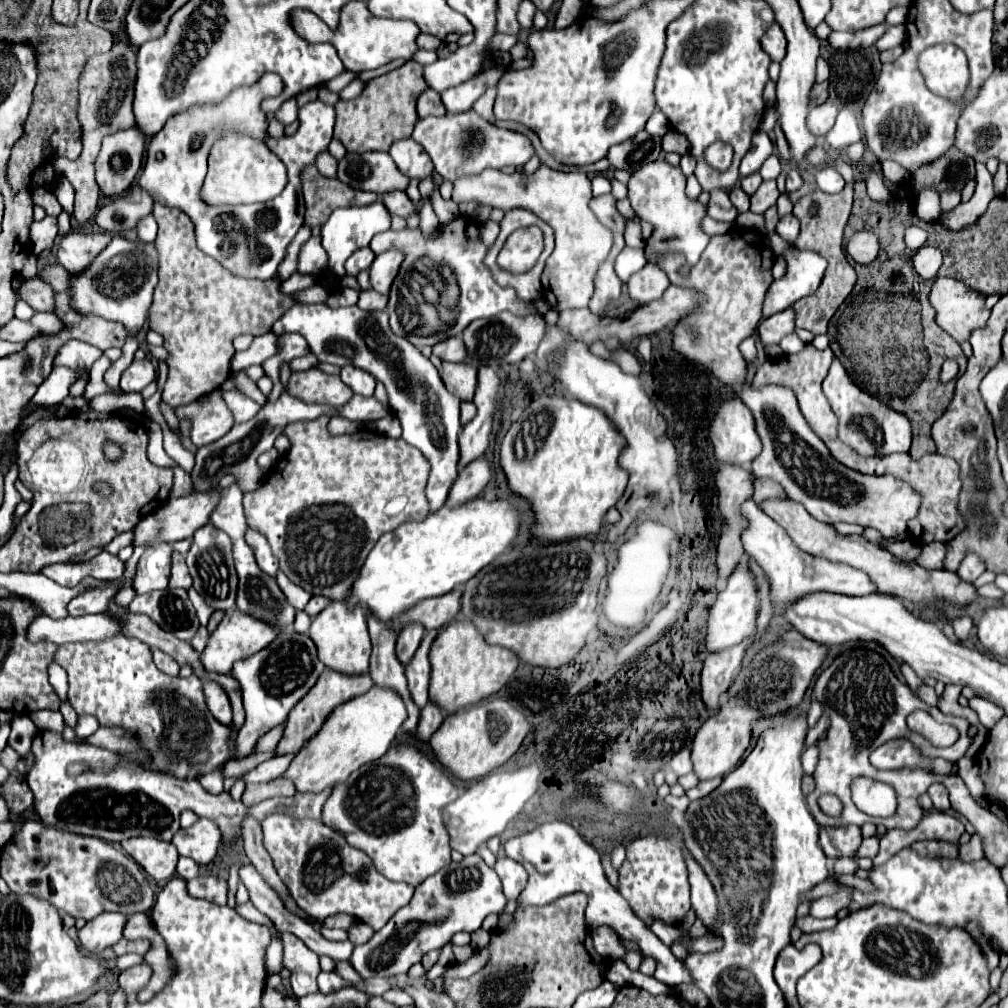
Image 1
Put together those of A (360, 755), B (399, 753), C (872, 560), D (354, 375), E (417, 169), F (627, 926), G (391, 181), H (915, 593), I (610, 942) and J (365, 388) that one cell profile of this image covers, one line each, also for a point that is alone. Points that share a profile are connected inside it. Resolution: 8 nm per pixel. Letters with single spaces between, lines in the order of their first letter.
A
B
C H
D J
E
F
G
I

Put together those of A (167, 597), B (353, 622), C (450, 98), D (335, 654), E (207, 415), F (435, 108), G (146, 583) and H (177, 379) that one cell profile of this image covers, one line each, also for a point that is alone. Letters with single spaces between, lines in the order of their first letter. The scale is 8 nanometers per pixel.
A
B D
C
E
F
G
H

